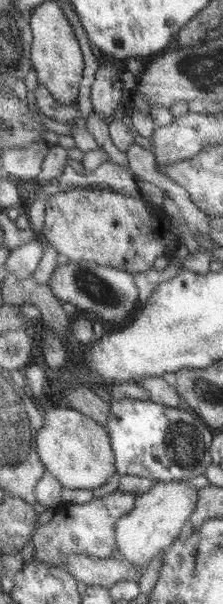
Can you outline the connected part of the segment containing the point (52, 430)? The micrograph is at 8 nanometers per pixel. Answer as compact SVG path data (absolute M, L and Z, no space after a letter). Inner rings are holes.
M60 403L45 409L44 427L37 436L37 453L51 475L67 491L97 489L116 472L116 454L113 453L108 429L92 417Z

